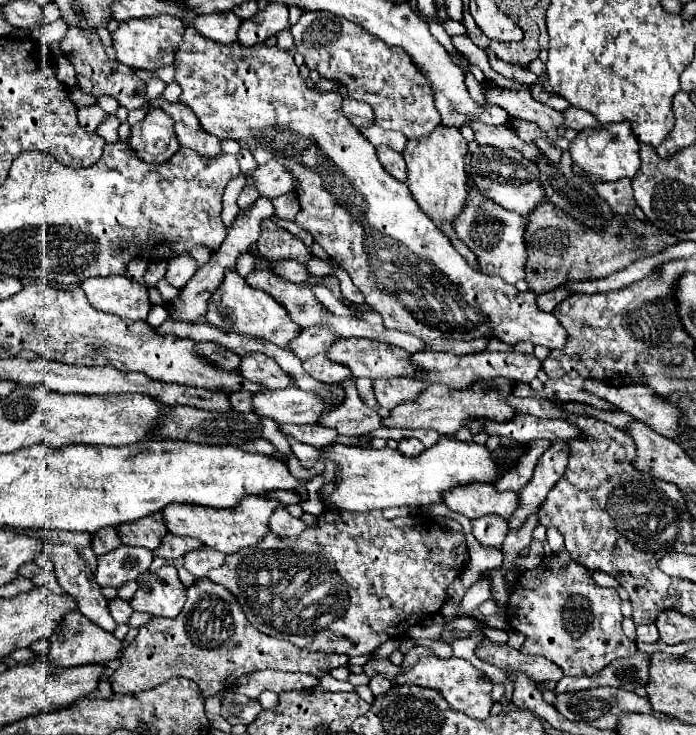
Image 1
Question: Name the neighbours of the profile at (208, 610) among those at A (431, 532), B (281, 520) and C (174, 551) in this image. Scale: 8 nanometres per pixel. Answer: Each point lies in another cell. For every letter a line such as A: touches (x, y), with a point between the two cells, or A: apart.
A: touches (269, 634)
B: apart
C: apart

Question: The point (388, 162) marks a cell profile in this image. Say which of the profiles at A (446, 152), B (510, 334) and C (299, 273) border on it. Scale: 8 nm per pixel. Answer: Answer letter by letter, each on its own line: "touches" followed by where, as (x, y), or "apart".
A: touches (405, 166)
B: touches (385, 169)
C: apart

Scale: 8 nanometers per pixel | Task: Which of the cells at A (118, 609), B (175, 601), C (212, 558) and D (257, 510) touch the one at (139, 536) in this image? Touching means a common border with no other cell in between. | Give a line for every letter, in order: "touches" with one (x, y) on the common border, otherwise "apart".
A: apart
B: apart
C: apart
D: touches (165, 521)

